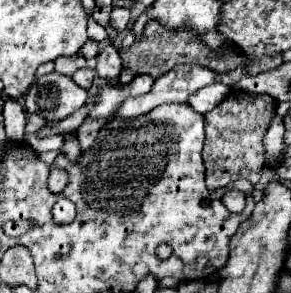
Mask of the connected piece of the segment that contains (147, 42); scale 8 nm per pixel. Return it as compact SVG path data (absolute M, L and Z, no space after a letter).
M149 21L143 29L143 35L133 43L133 47L127 47L119 51L123 69L129 69L131 73L149 73L151 77L161 77L167 71L171 71L175 65L181 63L197 63L203 67L209 67L217 73L227 73L241 65L245 57L235 51L211 51L207 45L203 45L191 31L175 31L175 29L165 29L159 21Z

